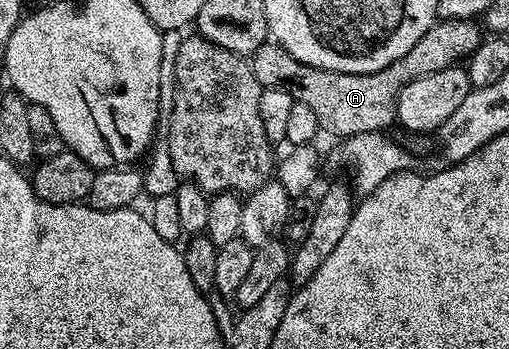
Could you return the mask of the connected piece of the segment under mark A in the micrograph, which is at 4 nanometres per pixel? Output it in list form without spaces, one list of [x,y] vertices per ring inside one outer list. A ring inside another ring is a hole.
[[[442,19],[412,47],[400,55],[396,63],[388,63],[380,71],[371,73],[337,73],[335,69],[317,69],[292,59],[277,43],[267,43],[252,55],[256,79],[267,89],[287,89],[295,101],[305,103],[316,114],[318,128],[323,134],[331,133],[337,139],[350,138],[361,132],[383,132],[395,124],[398,116],[398,96],[412,79],[433,75],[444,67],[465,62],[480,47],[484,29],[474,19]],[[479,25],[479,26],[478,26]]]

